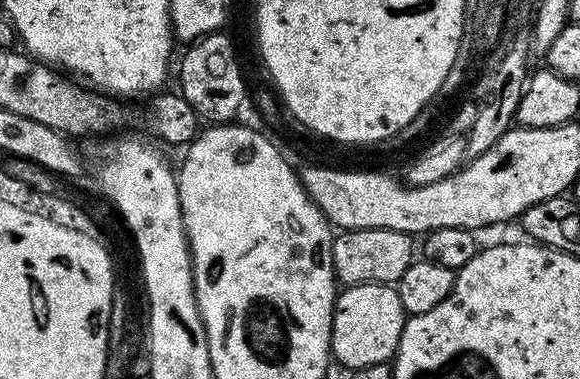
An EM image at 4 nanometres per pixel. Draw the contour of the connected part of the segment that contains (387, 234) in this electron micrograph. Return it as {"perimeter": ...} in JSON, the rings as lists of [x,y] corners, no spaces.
{"perimeter":[[[350,228],[341,231],[332,241],[332,265],[341,285],[379,284],[395,285],[412,265],[413,237],[406,232],[385,228]]]}

